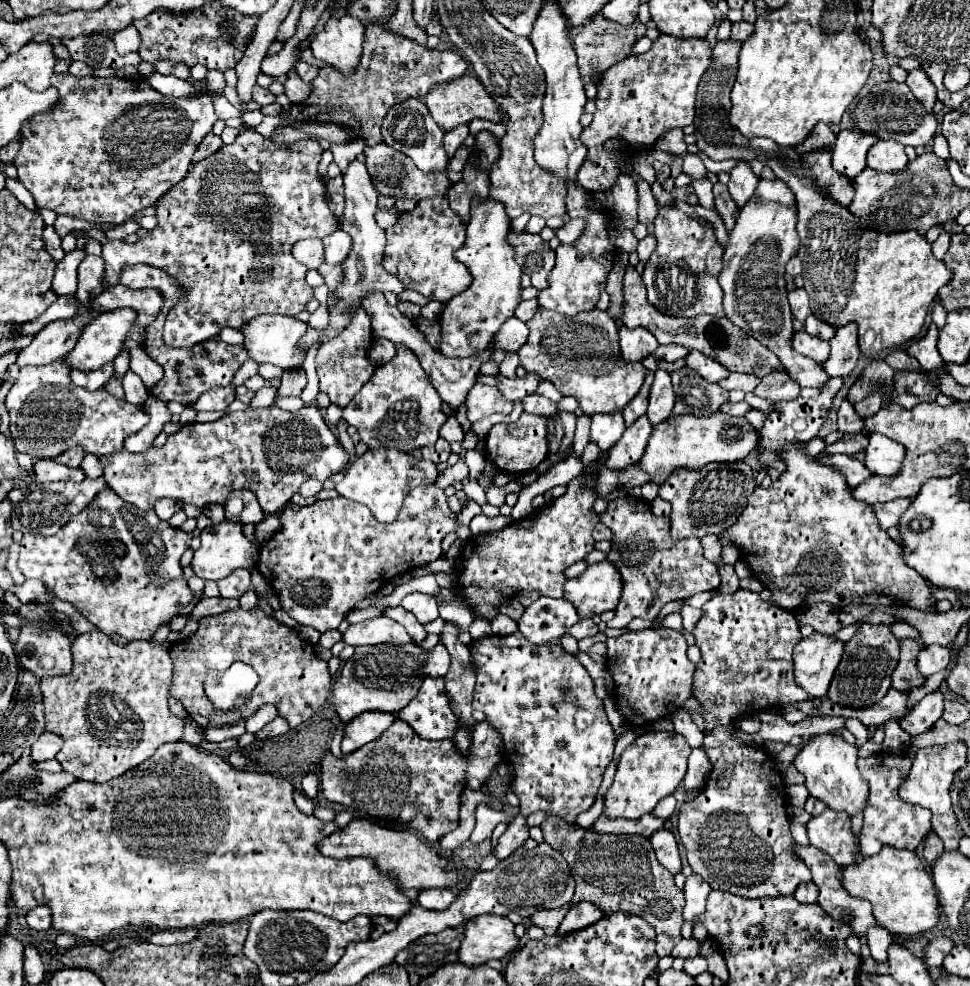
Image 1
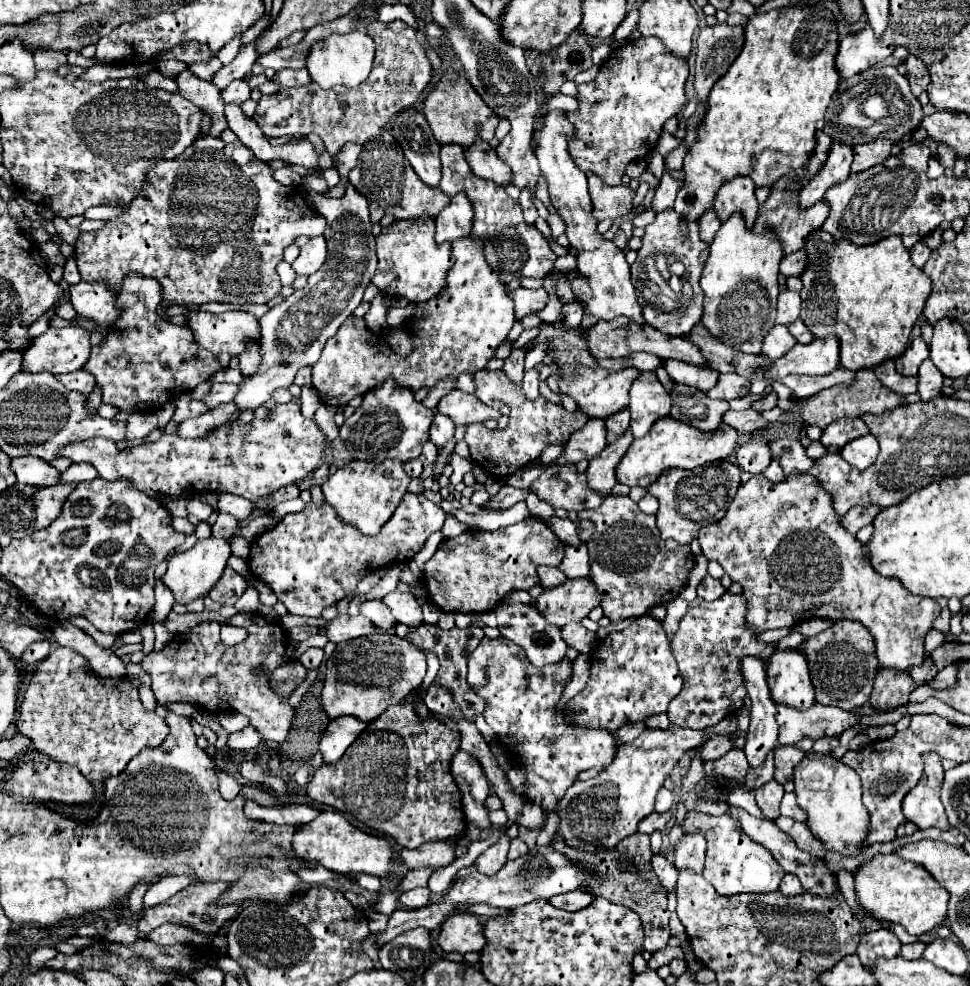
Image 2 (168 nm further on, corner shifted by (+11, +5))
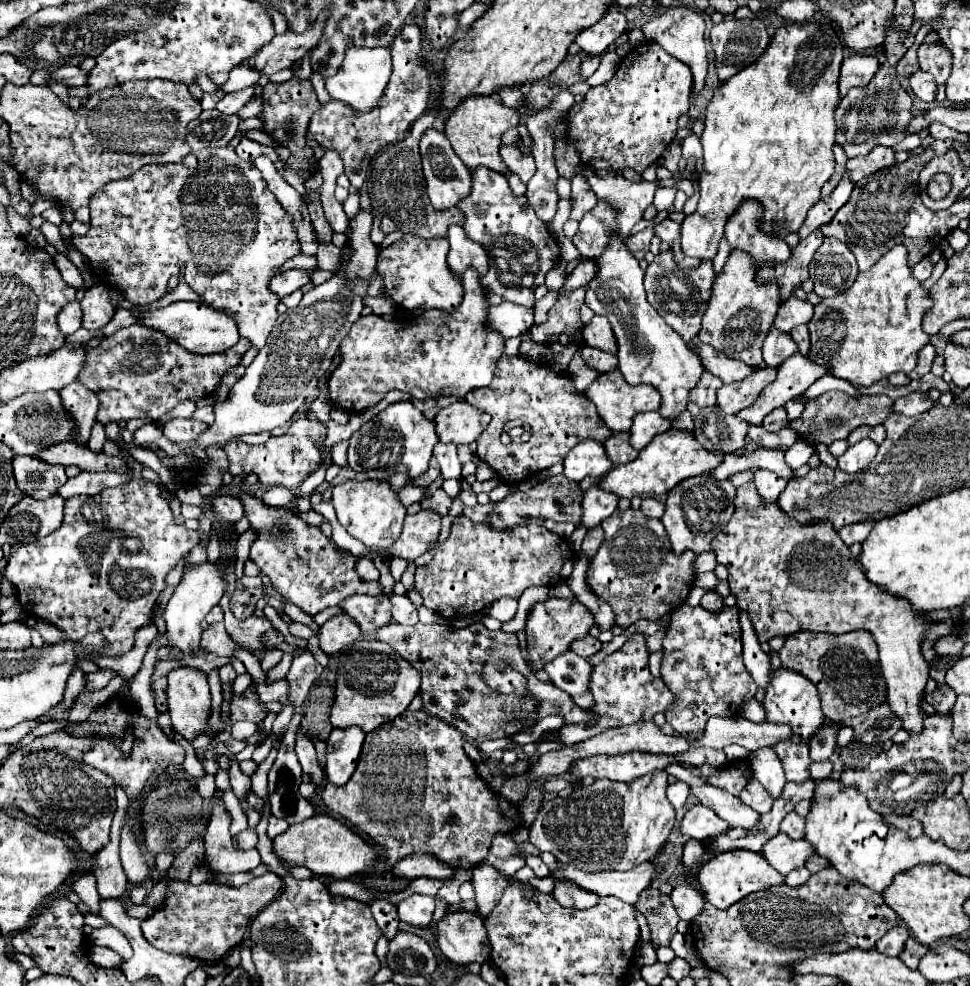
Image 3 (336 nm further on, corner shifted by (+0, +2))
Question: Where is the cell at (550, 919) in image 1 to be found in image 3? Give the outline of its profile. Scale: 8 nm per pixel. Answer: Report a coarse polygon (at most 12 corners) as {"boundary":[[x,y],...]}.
{"boundary":[[651,887],[635,907],[651,943],[669,945],[679,917],[671,899]]}

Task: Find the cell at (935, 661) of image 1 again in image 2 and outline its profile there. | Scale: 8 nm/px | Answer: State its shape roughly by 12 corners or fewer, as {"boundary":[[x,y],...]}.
{"boundary":[[930,656],[908,670],[918,684],[928,682],[938,670]]}

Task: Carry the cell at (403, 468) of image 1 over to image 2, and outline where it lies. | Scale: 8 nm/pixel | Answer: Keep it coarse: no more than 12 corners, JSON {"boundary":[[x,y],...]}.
{"boundary":[[352,460],[322,484],[326,502],[378,534],[412,478],[400,462]]}

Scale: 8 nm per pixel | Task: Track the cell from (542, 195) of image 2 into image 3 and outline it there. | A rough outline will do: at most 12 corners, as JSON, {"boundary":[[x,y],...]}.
{"boundary":[[503,145],[507,167],[527,183],[535,175],[535,161],[517,145]]}

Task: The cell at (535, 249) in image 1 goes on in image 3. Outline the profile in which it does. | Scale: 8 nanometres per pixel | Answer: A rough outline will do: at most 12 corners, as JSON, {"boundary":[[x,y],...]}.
{"boundary":[[471,171],[459,201],[483,245],[487,303],[535,305],[559,247],[503,175]]}

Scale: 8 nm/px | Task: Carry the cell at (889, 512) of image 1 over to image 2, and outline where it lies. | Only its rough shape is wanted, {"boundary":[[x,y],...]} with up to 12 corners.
{"boundary":[[876,504],[856,506],[842,518],[842,526],[856,534],[878,516]]}

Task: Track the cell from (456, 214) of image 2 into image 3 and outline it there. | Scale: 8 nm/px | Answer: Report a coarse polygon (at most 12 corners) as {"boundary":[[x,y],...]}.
{"boundary":[[453,225],[447,265],[461,277],[467,269],[487,273],[487,253]]}

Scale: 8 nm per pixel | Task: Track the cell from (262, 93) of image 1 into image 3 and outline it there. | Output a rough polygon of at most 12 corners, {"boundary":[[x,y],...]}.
{"boundary":[[253,87],[227,93],[217,109],[225,115],[235,115],[249,103]]}

